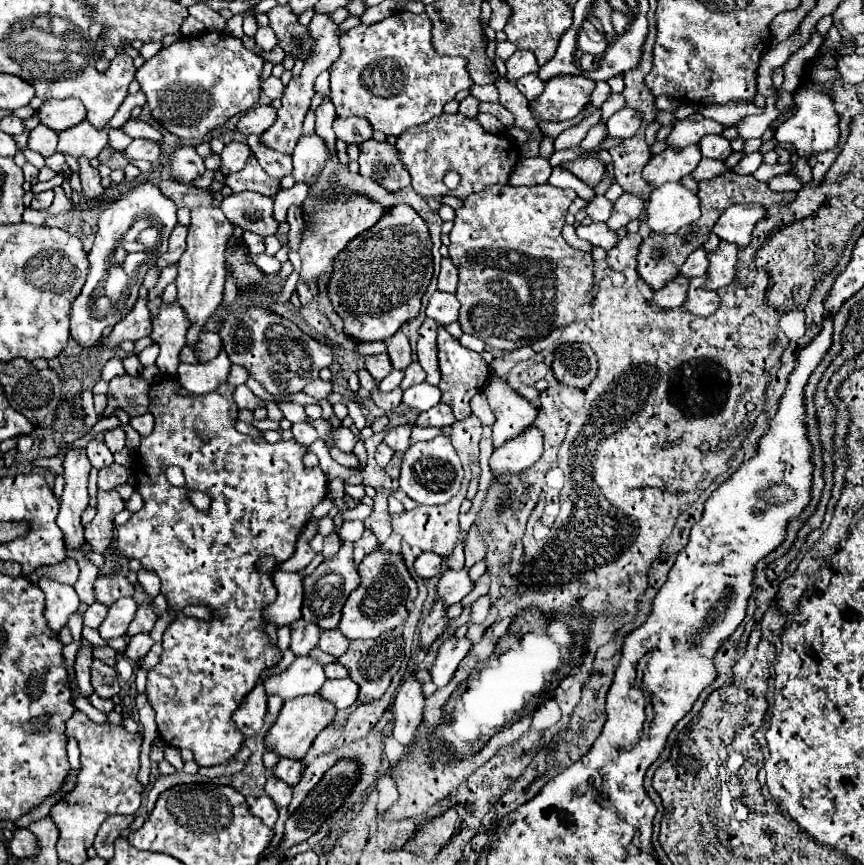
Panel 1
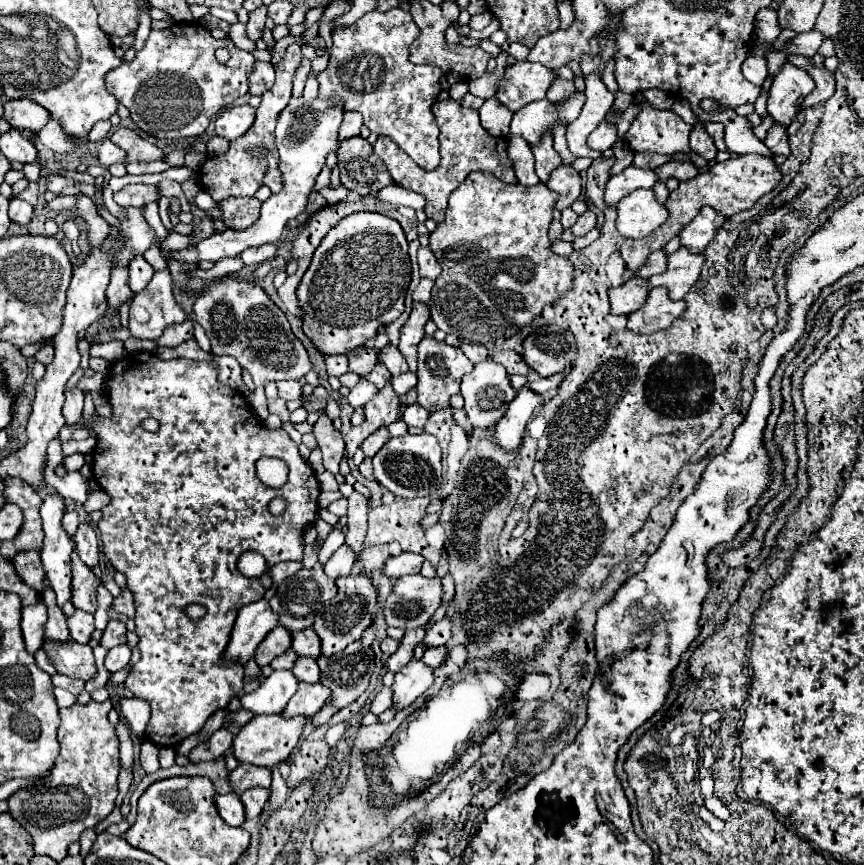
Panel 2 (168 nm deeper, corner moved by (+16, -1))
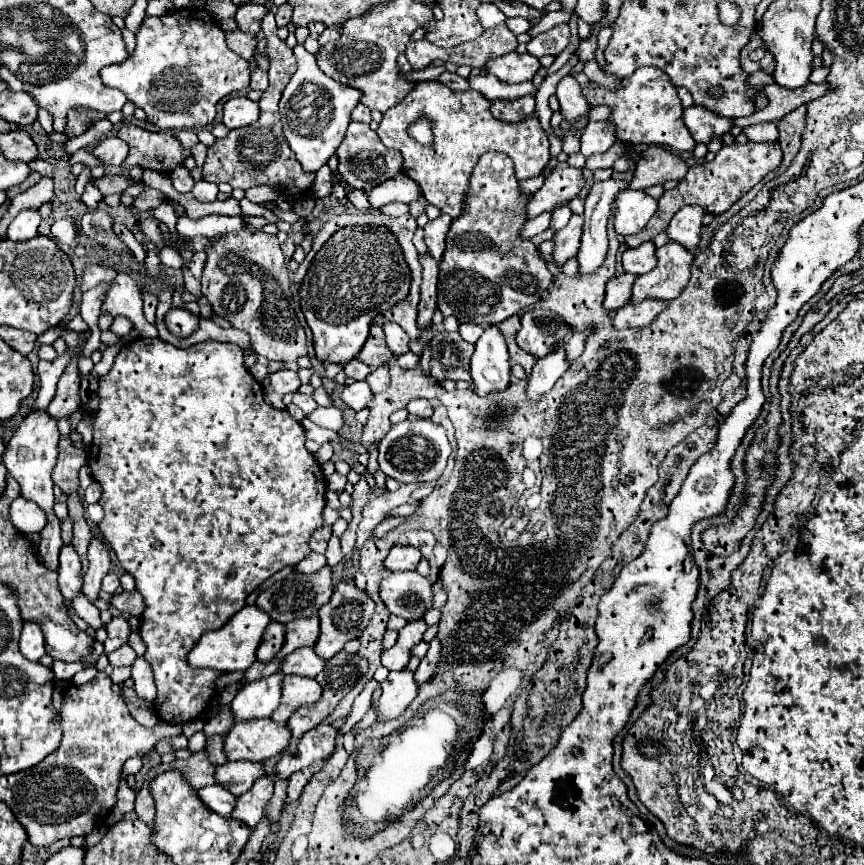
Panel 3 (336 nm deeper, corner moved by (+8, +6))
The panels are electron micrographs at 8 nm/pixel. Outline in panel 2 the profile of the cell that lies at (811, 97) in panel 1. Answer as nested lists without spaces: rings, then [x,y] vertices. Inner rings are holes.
[[[786,64],[772,82],[768,94],[768,112],[776,124],[788,128],[802,110],[800,100],[814,90],[814,80],[800,68]]]

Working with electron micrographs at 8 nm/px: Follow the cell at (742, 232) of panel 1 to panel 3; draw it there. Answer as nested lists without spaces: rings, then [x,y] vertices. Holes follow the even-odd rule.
[[[686,205],[684,209],[680,209],[668,229],[666,229],[666,235],[670,241],[676,241],[680,243],[684,249],[688,251],[694,251],[698,247],[698,241],[700,241],[700,231],[702,231],[702,217],[706,215],[706,211],[698,205]]]

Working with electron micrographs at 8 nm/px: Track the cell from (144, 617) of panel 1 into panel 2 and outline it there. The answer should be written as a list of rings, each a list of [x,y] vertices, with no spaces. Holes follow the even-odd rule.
[[[110,620],[100,644],[104,648],[114,648],[114,646],[124,644],[124,642],[126,642],[126,624],[122,620]]]

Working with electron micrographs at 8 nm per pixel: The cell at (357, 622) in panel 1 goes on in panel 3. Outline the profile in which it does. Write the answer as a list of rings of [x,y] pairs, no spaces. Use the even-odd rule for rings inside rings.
[[[340,581],[334,587],[334,593],[330,597],[330,601],[320,607],[318,615],[320,615],[320,637],[314,645],[314,651],[318,657],[334,657],[348,641],[356,639],[368,625],[370,617],[374,613],[374,601],[366,595],[366,591],[360,591],[352,581]]]

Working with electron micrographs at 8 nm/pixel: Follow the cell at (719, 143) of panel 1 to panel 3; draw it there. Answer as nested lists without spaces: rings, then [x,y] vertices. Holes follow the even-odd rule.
[[[700,105],[684,109],[684,123],[698,143],[710,143],[714,135],[720,137],[732,129],[730,117],[716,117],[716,113],[708,113],[708,109]]]

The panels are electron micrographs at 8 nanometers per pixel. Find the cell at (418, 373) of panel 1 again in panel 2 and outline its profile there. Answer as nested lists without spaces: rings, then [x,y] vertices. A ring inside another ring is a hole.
[[[390,344],[382,350],[380,360],[386,364],[386,368],[390,370],[392,376],[400,376],[400,374],[406,374],[406,372],[408,372],[408,364],[406,364],[404,356],[400,354],[398,348],[394,348],[394,346],[390,346]]]

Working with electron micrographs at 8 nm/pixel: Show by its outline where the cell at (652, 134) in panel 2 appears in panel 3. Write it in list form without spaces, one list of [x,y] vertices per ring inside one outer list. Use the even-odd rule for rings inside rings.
[[[642,67],[632,73],[632,77],[622,79],[620,87],[606,89],[594,81],[588,81],[582,87],[582,95],[586,97],[590,107],[606,105],[610,107],[610,121],[616,125],[616,139],[626,145],[662,145],[676,153],[692,153],[696,141],[692,139],[688,127],[682,121],[682,105],[676,93],[676,87],[670,83],[670,77],[656,67]]]

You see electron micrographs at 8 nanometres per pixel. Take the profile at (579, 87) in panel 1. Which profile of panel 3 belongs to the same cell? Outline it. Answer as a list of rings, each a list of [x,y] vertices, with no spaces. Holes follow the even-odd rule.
[[[510,51],[506,55],[494,57],[492,61],[486,61],[484,67],[488,73],[496,75],[506,83],[522,83],[534,77],[534,73],[540,69],[540,61],[530,53]]]

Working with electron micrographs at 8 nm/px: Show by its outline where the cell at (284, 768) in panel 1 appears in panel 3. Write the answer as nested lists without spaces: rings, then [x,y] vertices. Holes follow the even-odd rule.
[[[226,761],[224,765],[216,767],[216,783],[228,789],[232,795],[240,797],[246,793],[252,783],[262,777],[264,765],[262,763],[250,763],[250,761]]]

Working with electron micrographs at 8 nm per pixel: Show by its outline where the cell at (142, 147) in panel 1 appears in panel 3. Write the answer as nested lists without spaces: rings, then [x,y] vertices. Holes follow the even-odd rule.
[[[106,137],[102,139],[92,151],[90,151],[102,165],[112,165],[112,167],[120,167],[122,161],[128,155],[128,145],[124,141],[120,141],[118,137]]]

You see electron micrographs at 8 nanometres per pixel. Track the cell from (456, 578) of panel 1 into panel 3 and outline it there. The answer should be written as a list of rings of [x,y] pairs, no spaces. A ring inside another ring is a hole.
[[[416,571],[386,573],[380,581],[380,599],[392,615],[404,617],[406,621],[420,619],[432,605],[432,587]]]

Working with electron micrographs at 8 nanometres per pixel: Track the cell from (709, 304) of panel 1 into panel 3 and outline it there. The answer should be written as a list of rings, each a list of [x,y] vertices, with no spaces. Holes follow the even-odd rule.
[[[646,299],[638,305],[624,305],[618,309],[616,317],[612,319],[614,329],[628,329],[628,327],[646,327],[650,325],[656,315],[666,307],[664,301],[660,299]]]

